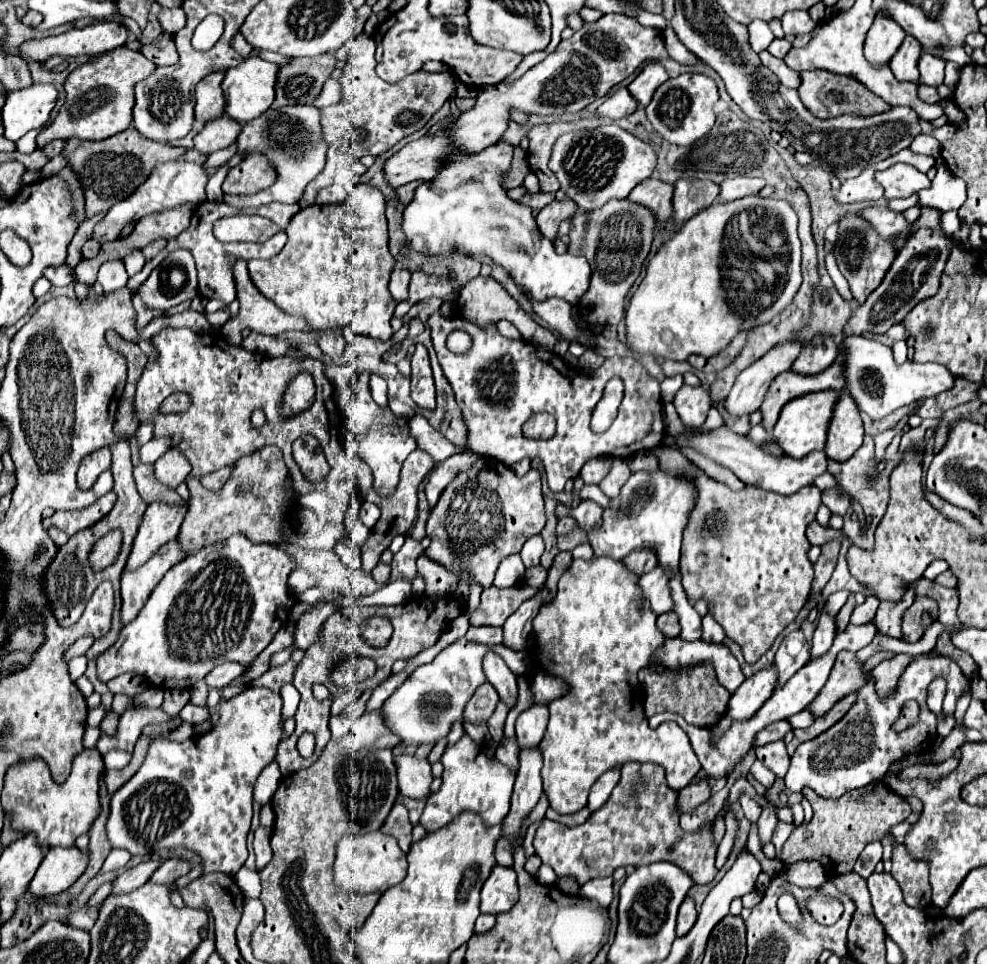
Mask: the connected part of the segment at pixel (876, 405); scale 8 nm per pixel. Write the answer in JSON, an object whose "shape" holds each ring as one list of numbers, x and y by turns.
{"shape":[[846,337,840,341,846,353,846,383,848,393,856,401,858,409,868,413,872,419,882,419,898,407,916,403,924,397,936,397,942,391,954,387,954,377,938,363,914,363,906,361,904,365,896,365,892,357,892,349,882,345,876,339,868,337]]}

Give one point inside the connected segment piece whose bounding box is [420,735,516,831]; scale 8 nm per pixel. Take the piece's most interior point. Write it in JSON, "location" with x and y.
{"location":[472,781]}

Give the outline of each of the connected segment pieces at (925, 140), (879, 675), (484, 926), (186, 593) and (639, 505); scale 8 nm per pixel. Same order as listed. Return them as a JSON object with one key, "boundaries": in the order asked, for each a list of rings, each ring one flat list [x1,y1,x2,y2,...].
{"boundaries":[[[924,133,918,135,918,137,912,141,910,149,916,151,916,153,930,155,930,157,934,157,934,159,940,157,940,145,938,145,938,139,934,139,932,135,924,135]],[[896,655,894,659,882,661,876,669,872,669,872,675,876,679,876,693,880,699,888,697,890,693,894,693,900,675,904,673,904,669,914,661,914,657,908,655]],[[480,915,476,919,476,925,474,925,474,935,480,935,480,933,486,933,494,927,496,923,496,917,486,917,486,915]],[[234,533,234,535,230,535,224,543,208,545,208,547,200,549,198,553,194,553,194,555,182,559,180,563,176,563,176,565,162,577,162,581,156,585,156,589,152,591,148,603,146,603,144,609,138,613,138,617,136,617,134,621,130,621,128,625,122,627,116,645,110,647,108,651,104,651,104,653,98,657,98,679,106,683,106,681,110,681,110,679,114,679,114,677,118,677,118,675,130,671,130,673,136,673,136,675,146,677,146,679,148,679,154,687,158,687,158,689,190,689,190,683,196,683,198,679,206,677,216,665,226,663,226,661,236,661,236,663,240,663,240,665,244,667,244,673,246,673,246,671,252,667,254,659,268,647,268,643,272,641,272,637,276,635,276,631,284,625,286,617,282,617,282,615,288,613,288,611,294,607,294,603,298,601,298,595,296,595,294,591,290,591,290,587,288,587,288,583,286,583,286,581,288,581,288,575,290,575,294,569,296,569,296,561,294,561,294,557,290,557,284,549,274,547,274,545,264,545,264,543,252,543,244,533]],[[660,467,654,471,636,471,620,489,620,495,610,499,610,505,602,513,602,525,598,529,588,531,588,543,592,545,594,555,624,559,626,553,630,553,636,547,650,547,658,553,660,565,674,569,674,581,670,583,676,603,674,611,678,613,682,625,680,637,686,641,696,641,702,637,702,617,688,603,678,575,682,533,688,525,690,513,696,507,696,499,698,499,698,489,690,477,664,471]]]}

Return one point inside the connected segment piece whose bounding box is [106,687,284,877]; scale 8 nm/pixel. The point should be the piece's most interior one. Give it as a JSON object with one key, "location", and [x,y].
{"location":[198,794]}

